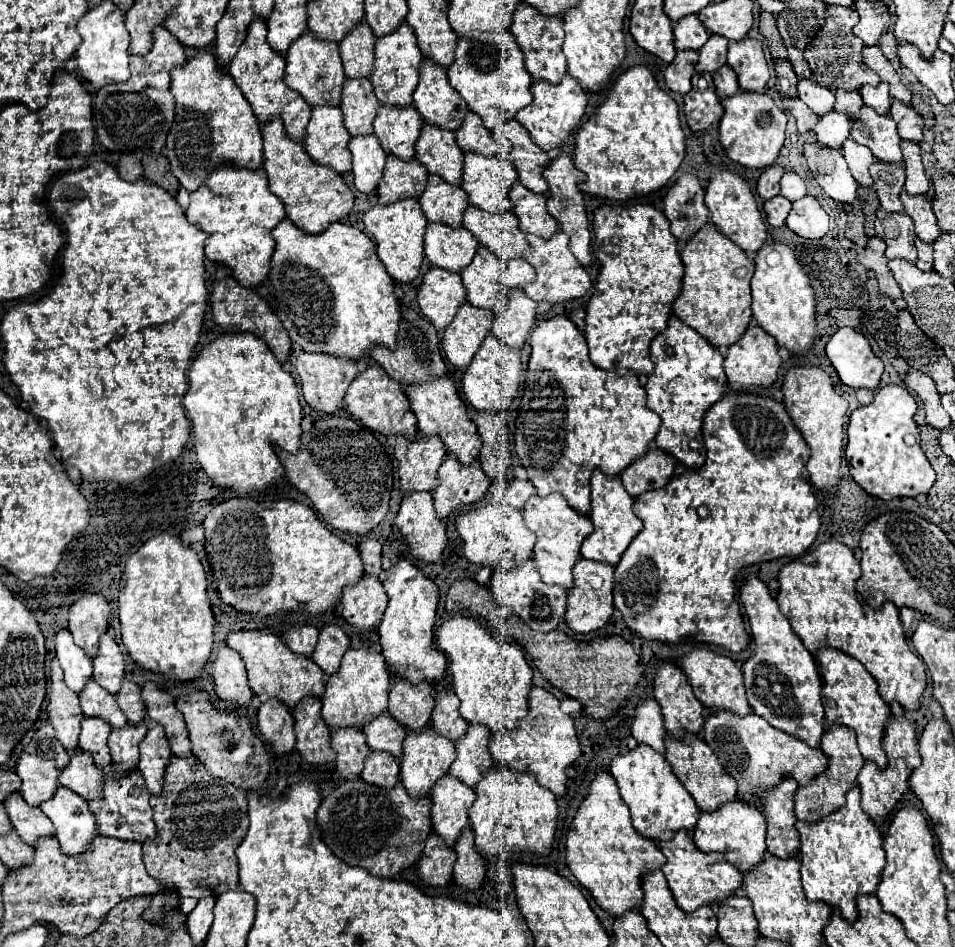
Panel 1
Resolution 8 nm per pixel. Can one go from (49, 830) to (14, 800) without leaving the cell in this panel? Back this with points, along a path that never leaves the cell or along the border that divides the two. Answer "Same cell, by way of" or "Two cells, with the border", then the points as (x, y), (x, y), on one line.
Same cell, by way of (31, 815)

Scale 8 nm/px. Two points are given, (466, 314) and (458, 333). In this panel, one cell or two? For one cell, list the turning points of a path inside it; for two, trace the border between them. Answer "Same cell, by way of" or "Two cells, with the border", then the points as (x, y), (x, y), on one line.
Same cell, by way of (459, 321)

